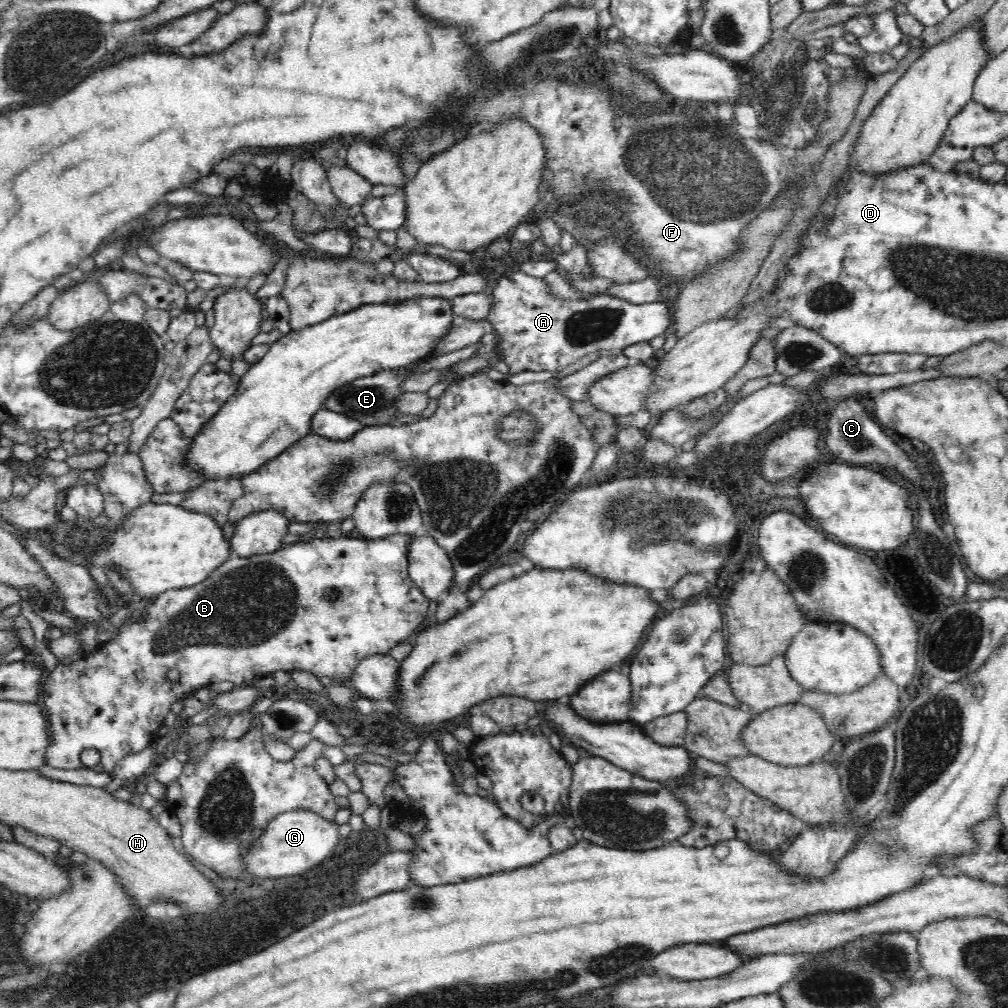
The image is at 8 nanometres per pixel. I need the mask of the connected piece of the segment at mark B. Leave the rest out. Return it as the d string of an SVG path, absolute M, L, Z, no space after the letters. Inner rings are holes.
M352 534L337 540L328 537L322 538L322 540L314 538L311 541L290 543L280 547L280 550L276 550L272 554L257 554L249 557L235 555L223 562L222 566L218 566L204 582L185 589L166 590L156 597L148 598L146 606L143 606L144 616L141 619L128 618L109 643L99 644L95 650L84 653L83 658L70 665L64 666L60 663L52 673L45 675L42 692L49 714L48 722L50 722L50 744L46 748L46 764L64 770L84 769L87 767L80 761L80 753L87 748L96 748L101 758L93 769L98 772L112 773L118 760L146 750L155 740L159 739L158 730L163 726L166 714L170 712L172 704L176 700L185 699L188 694L200 690L203 686L211 686L214 682L228 680L235 686L240 684L241 687L250 687L253 686L255 680L272 676L280 671L290 674L296 671L306 671L318 679L327 676L334 680L348 682L362 660L368 656L374 656L374 654L389 654L394 646L398 646L400 642L410 638L416 628L422 624L422 620L426 618L429 600L410 578L408 570L407 550L409 542L413 538L414 536L410 535L394 534L386 538L368 540L358 534ZM330 590L339 592L335 601L332 601L328 596ZM172 669L176 669L180 673L179 680L176 682L170 681L167 676Z

